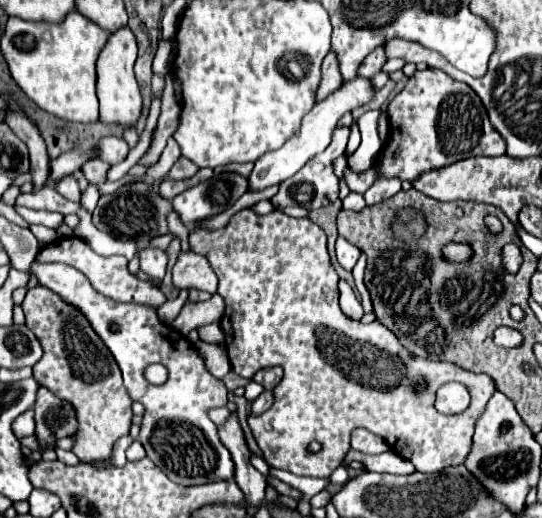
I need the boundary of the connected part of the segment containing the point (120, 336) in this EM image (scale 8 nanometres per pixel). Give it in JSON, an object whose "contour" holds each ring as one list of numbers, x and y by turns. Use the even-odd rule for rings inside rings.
{"contour":[[34,262,32,272,36,274,36,278,40,280,40,284,44,288,56,292,66,304,72,304,74,308,84,312,84,316,92,324,94,332,104,340,104,344,112,352,114,360,118,362,118,366,122,370,124,386,126,386,130,398,144,404,144,418,142,418,138,440,142,442,142,446,146,450,146,456,172,482,182,484,182,486,196,486,196,484,208,484,208,482,218,482,218,480,232,480,234,462,232,462,228,450,224,448,224,444,218,438,216,424,212,424,212,420,206,414,210,408,224,406,228,402,228,398,226,398,228,390,222,384,222,380,216,380,206,370,206,366,204,366,202,358,196,354,194,346,184,336,180,336,176,330,162,324,156,316,156,308,148,308,146,304,124,304,124,302,110,300,110,298,102,296,100,292,96,292,88,284,88,278,82,272,78,272,76,268,72,268,68,264,38,264,38,262],[154,362,160,362,168,368,168,382,162,384,162,386,154,386,154,384,144,380,146,366,150,366]]}

